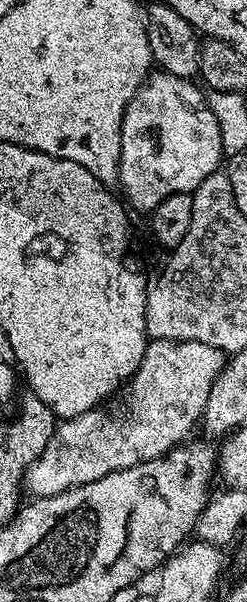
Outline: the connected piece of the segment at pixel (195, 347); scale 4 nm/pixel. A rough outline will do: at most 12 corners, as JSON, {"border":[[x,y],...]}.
{"border":[[152,340],[25,470],[46,499],[157,459],[201,423],[226,352]]}

